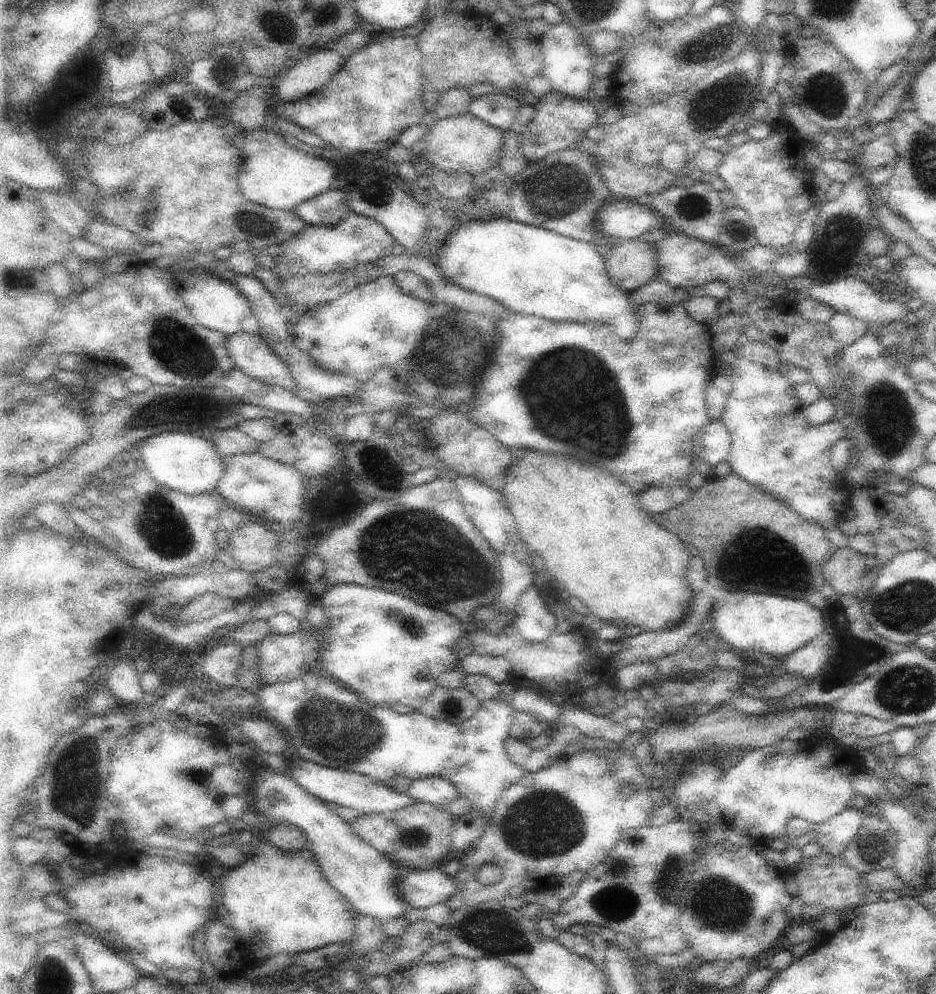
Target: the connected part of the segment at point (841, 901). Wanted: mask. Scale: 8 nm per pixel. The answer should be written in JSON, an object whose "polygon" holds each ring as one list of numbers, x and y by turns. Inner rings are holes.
{"polygon":[[822,851,814,858,805,856,794,870,799,880,799,897,804,902,800,921,820,920,822,913,828,909,839,910,843,914,848,908,860,907,871,891,864,875,852,868,844,855,833,856]]}

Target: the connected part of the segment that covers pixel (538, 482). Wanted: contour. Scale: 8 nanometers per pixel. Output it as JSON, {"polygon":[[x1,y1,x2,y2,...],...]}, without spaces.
{"polygon":[[524,449,516,453,515,461,508,467,505,476,505,485,503,488,505,499,507,500,510,512,515,518,518,532,529,546,530,551,537,552,542,557,545,569,557,578,568,590,572,596,578,597,584,604,588,604,588,608,602,620,624,620,626,626,639,626,644,631,657,631,663,628,671,629,677,627,680,621,686,616,686,611,690,608,692,602,693,590,690,588,689,580,686,576,686,569,691,559,688,552,688,546,680,540,673,532,668,532,664,526,656,524,654,517,651,515,641,503,642,494,633,491,633,488,623,480,618,480,616,476,612,476,610,470,602,470,598,466,594,466,592,462,584,462,584,460,576,460,572,456,560,456,560,454,546,454,546,452,538,452,536,449]]}

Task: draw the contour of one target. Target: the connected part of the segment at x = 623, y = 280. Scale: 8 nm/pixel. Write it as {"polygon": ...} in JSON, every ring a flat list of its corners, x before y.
{"polygon":[[640,238,611,243,605,261,608,276,618,288,631,293,657,278,655,244]]}

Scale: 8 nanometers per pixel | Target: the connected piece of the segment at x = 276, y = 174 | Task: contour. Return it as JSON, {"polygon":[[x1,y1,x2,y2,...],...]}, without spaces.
{"polygon":[[264,127,245,132,241,154,243,158,237,183,242,194,250,202,271,209,293,211,303,202,330,189,337,173,333,163,324,157,310,155,290,145,282,135,268,132]]}

